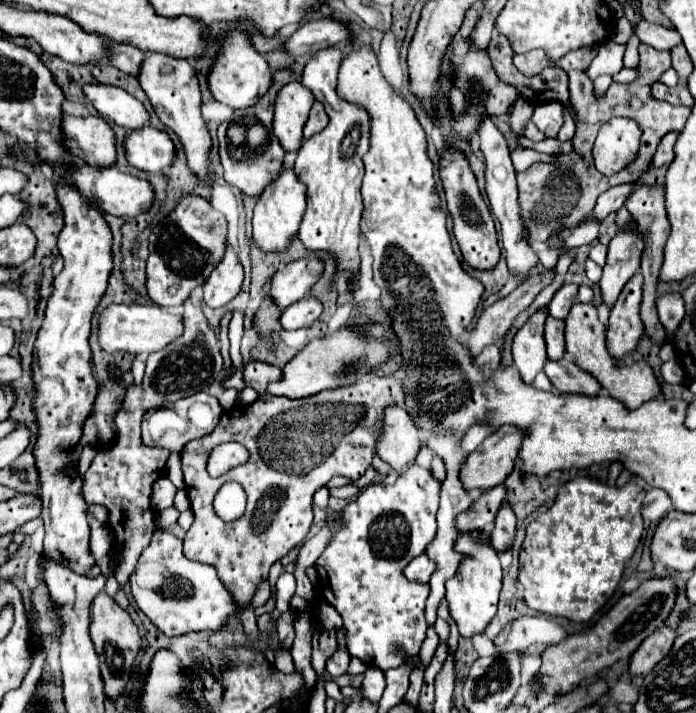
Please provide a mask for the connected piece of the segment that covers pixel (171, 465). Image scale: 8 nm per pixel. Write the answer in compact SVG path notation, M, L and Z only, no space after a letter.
M171 453L171 455L169 455L165 475L171 479L171 483L173 483L177 489L185 489L183 473L181 473L181 455L179 455L179 453Z

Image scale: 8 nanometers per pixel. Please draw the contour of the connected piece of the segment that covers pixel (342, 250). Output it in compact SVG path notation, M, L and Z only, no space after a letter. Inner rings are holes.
M329 47L323 51L317 51L305 65L301 83L313 93L313 97L317 101L323 103L327 115L329 115L329 125L313 135L311 139L307 139L301 147L301 151L297 153L295 159L295 175L301 183L305 183L307 187L307 211L305 211L305 221L301 223L299 229L299 239L303 243L303 247L307 251L327 251L335 257L337 261L337 279L345 279L347 281L347 289L359 289L359 221L361 221L361 211L363 211L363 201L361 201L361 179L363 179L363 155L369 149L369 115L365 115L365 111L357 105L349 105L345 101L341 101L341 97L337 97L335 91L335 83L337 83L337 73L339 73L339 63L341 63L341 53L343 47Z

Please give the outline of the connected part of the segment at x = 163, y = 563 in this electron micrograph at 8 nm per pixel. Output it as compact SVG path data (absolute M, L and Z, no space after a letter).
M161 529L153 535L151 545L139 555L131 575L131 591L139 609L167 637L187 635L191 631L217 631L227 619L239 613L237 601L225 589L217 571L211 565L191 561L181 551L183 541Z

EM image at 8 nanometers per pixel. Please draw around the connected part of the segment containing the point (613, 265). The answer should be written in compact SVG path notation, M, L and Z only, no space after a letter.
M623 229L611 239L607 263L603 265L603 275L599 281L605 305L613 307L625 283L639 271L641 249L643 245L637 241L637 231Z

